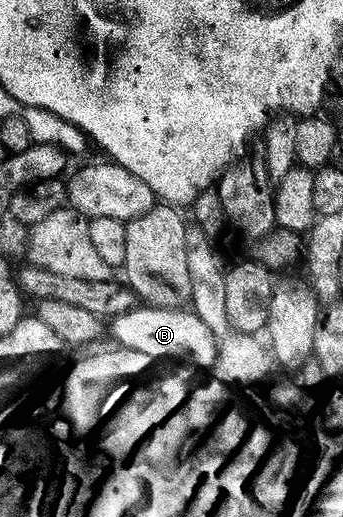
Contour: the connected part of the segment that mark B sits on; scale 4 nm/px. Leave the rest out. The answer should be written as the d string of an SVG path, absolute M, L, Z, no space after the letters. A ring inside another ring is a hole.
M136 306L129 314L121 314L110 321L111 336L120 349L145 354L154 362L161 360L188 360L199 368L214 369L218 358L218 342L193 310Z

